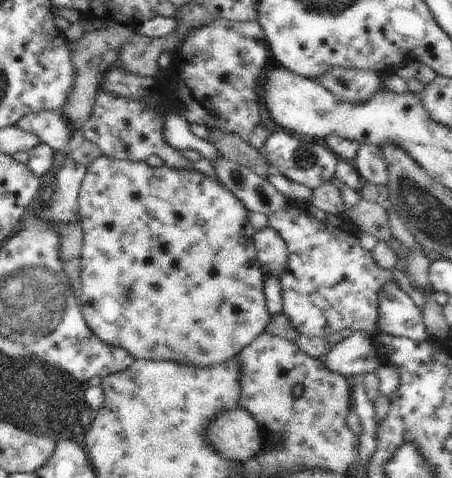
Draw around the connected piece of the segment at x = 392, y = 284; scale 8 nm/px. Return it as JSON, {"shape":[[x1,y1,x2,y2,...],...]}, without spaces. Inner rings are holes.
{"shape":[[390,280,378,292,380,331,417,342,430,339,422,312,397,282]]}

